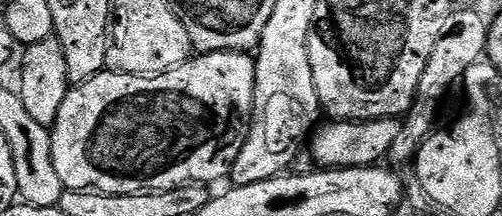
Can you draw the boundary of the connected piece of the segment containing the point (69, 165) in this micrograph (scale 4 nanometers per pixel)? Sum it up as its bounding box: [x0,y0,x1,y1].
[50,51,254,195]

